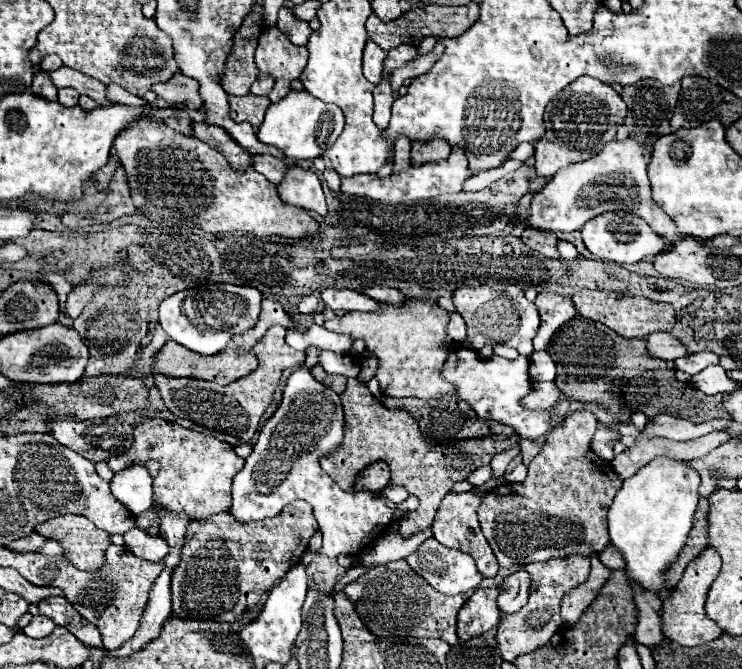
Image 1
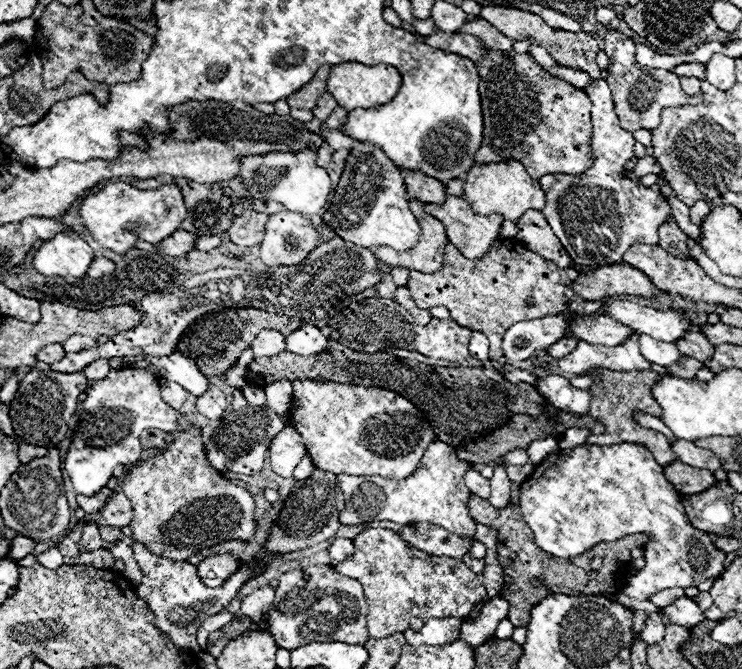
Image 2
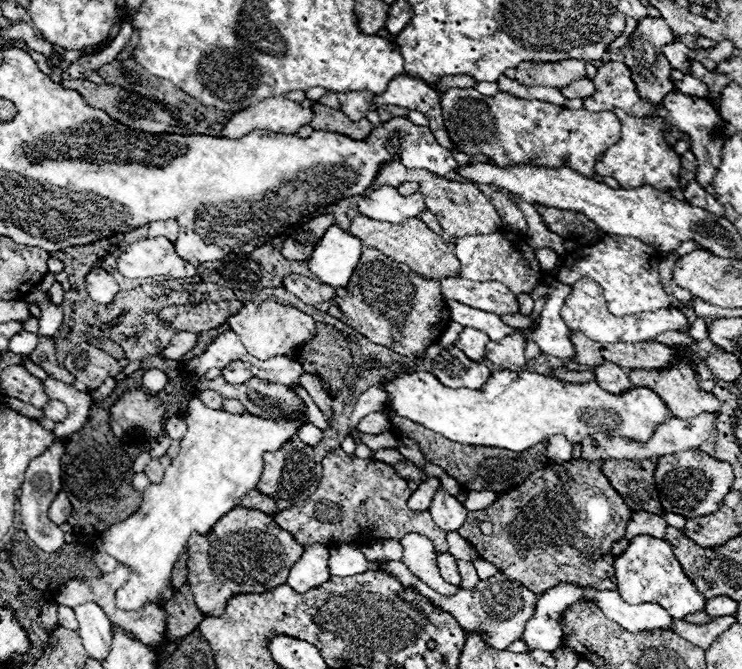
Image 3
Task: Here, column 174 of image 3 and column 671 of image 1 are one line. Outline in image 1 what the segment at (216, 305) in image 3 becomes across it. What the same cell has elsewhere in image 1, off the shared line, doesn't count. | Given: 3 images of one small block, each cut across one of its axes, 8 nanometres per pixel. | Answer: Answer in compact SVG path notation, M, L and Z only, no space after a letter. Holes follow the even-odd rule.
M582 290L572 296L576 310L590 320L596 320L624 338L646 338L652 332L670 330L674 326L674 308L670 304L654 302L642 296L626 296L616 292L600 292L600 290Z

